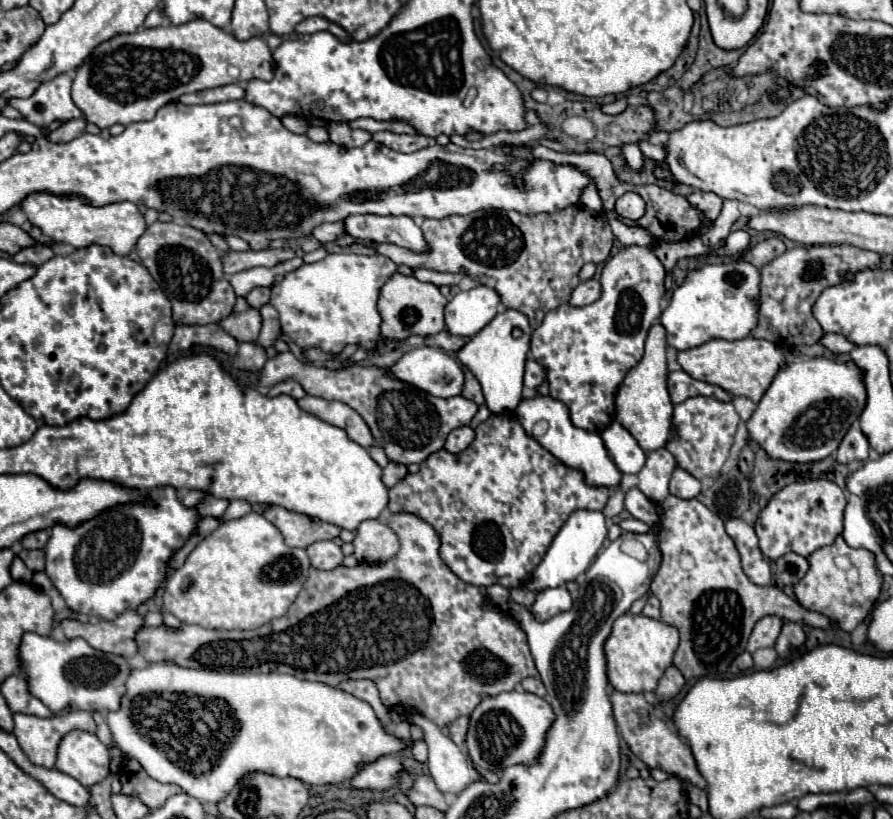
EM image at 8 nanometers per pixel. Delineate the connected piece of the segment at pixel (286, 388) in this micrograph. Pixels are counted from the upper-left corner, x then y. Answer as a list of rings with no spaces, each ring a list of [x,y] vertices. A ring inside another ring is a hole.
[[[284,380],[284,382],[274,384],[266,396],[280,396],[280,394],[288,394],[292,398],[304,398],[306,396],[304,388],[294,380]]]

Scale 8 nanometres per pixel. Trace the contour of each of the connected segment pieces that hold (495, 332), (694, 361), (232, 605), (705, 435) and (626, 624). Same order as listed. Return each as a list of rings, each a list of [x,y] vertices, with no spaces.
[[[504,310],[456,354],[482,384],[486,406],[494,414],[510,414],[522,400],[522,378],[526,354],[530,350],[530,334],[532,328],[524,314],[518,310]]]
[[[752,336],[742,340],[710,340],[702,346],[682,350],[678,352],[676,360],[680,368],[690,374],[696,380],[716,384],[724,388],[732,396],[746,396],[752,402],[758,402],[764,394],[764,390],[772,384],[772,378],[780,370],[780,364],[784,364],[788,352],[768,340],[756,340]]]
[[[250,512],[238,520],[224,522],[190,552],[184,566],[180,566],[166,582],[162,596],[164,610],[172,612],[180,622],[198,624],[202,628],[254,630],[288,612],[308,578],[308,568],[310,560],[306,550],[286,546],[280,530],[274,524],[270,524],[258,512]]]
[[[704,396],[688,398],[686,402],[674,406],[672,424],[678,430],[678,438],[672,438],[666,444],[666,450],[676,458],[678,466],[690,472],[694,478],[702,480],[704,476],[716,476],[734,444],[738,422],[740,416],[734,410],[732,402],[720,402],[716,398],[704,398]]]
[[[622,614],[612,628],[604,644],[608,660],[608,680],[618,692],[654,692],[660,676],[672,664],[672,656],[678,648],[678,630],[662,620],[654,620],[642,614]]]

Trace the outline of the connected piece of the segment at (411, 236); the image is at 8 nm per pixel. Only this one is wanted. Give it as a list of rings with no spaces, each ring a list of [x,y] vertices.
[[[376,214],[348,216],[344,220],[344,230],[350,236],[362,240],[392,242],[414,252],[428,250],[422,230],[414,224],[410,216],[376,216]]]

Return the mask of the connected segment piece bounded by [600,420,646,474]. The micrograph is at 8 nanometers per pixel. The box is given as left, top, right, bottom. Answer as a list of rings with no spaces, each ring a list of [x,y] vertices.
[[[616,420],[600,436],[620,472],[636,474],[644,466],[644,462],[646,462],[644,450],[628,434],[628,430],[624,430]]]

